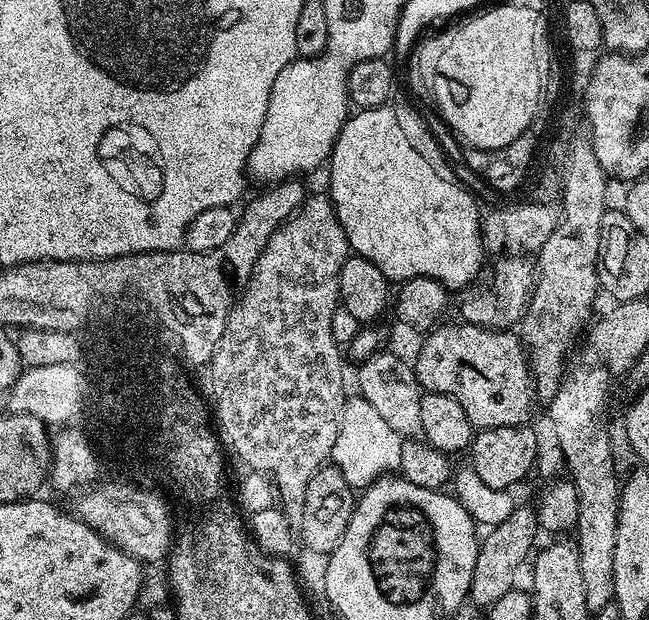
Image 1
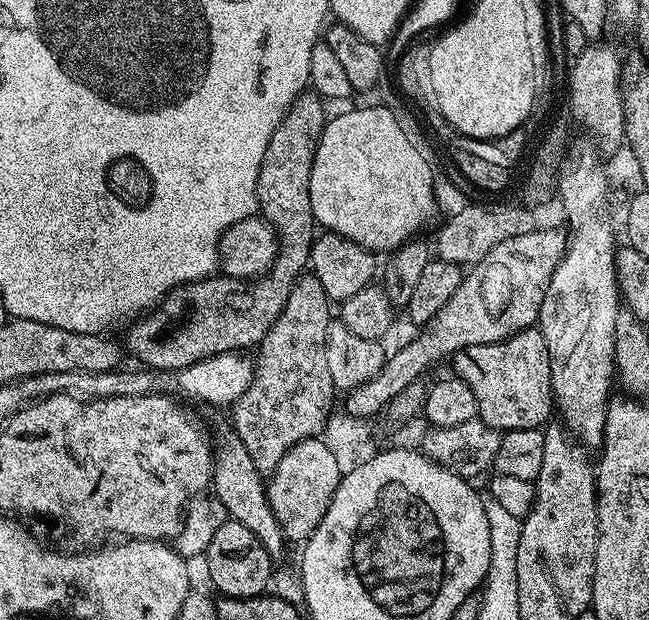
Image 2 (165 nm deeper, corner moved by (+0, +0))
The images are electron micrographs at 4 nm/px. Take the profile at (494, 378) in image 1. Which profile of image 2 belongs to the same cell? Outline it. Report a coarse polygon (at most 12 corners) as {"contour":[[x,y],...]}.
{"contour":[[539,327],[451,357],[476,415],[506,433],[553,419]]}

